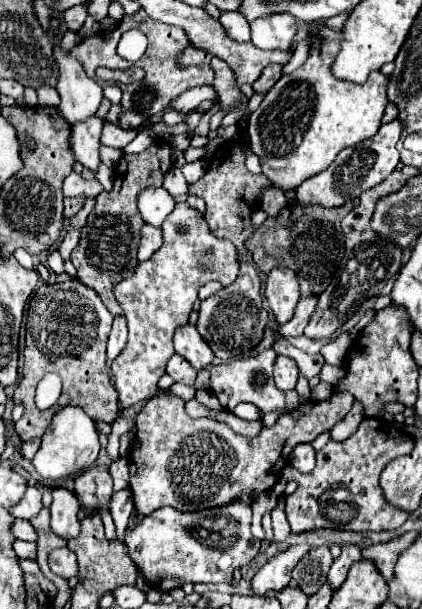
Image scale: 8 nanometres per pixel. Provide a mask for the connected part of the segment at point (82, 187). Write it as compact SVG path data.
M71 172L63 182L65 196L97 196L101 192L103 192L103 184L97 178L83 180L81 174L77 172Z

